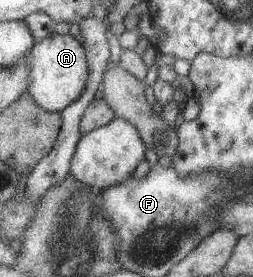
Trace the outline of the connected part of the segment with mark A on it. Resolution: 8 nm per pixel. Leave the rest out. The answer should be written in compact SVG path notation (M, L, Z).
M55 34L38 41L30 52L31 92L38 103L51 112L63 112L72 106L88 89L91 82L91 63L87 44L70 34Z

